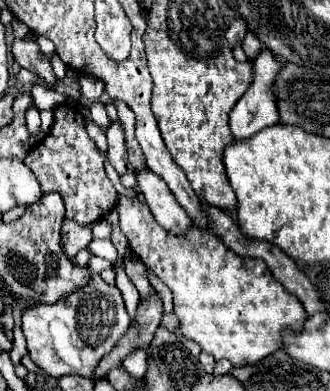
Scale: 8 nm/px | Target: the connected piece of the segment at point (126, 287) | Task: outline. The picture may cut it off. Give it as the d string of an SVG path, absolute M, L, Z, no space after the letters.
M113 266L113 270L115 270L115 286L121 290L121 294L123 294L123 300L125 300L125 306L127 306L127 312L131 314L131 318L135 318L135 308L137 308L137 304L139 304L139 292L137 292L137 288L133 286L133 282L127 278L127 274L125 274L125 270L121 268L121 266Z

